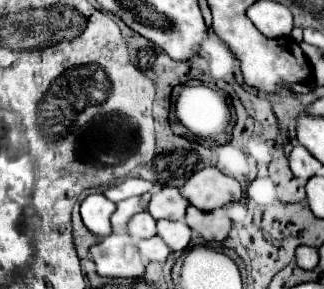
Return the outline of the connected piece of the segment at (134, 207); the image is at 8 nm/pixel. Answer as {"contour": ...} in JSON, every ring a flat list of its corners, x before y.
{"contour":[[137,196,137,198,127,198,123,202,117,202,117,210,113,212,111,216,111,224,113,228,119,228,119,226,125,226,125,222,137,214,137,212,145,212,147,208,143,208,143,204,149,204,149,198,143,196]]}

